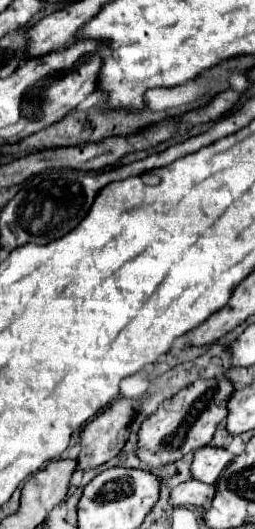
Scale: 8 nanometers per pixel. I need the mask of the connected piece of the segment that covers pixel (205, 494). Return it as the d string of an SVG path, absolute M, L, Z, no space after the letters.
M189 479L181 485L177 485L171 491L171 505L195 505L195 507L207 507L213 501L215 487L201 483L197 479Z

